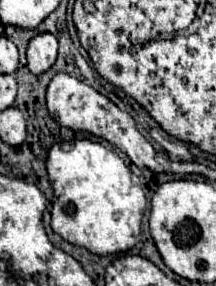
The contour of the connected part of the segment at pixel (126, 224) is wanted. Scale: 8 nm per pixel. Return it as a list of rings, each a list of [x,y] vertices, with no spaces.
[[[72,140],[64,144],[54,144],[50,148],[48,160],[48,178],[54,188],[54,202],[52,202],[52,230],[60,234],[74,246],[82,246],[92,254],[116,254],[130,250],[140,236],[140,222],[146,208],[144,190],[132,182],[132,172],[124,164],[124,160],[110,148],[92,142],[92,140]]]

